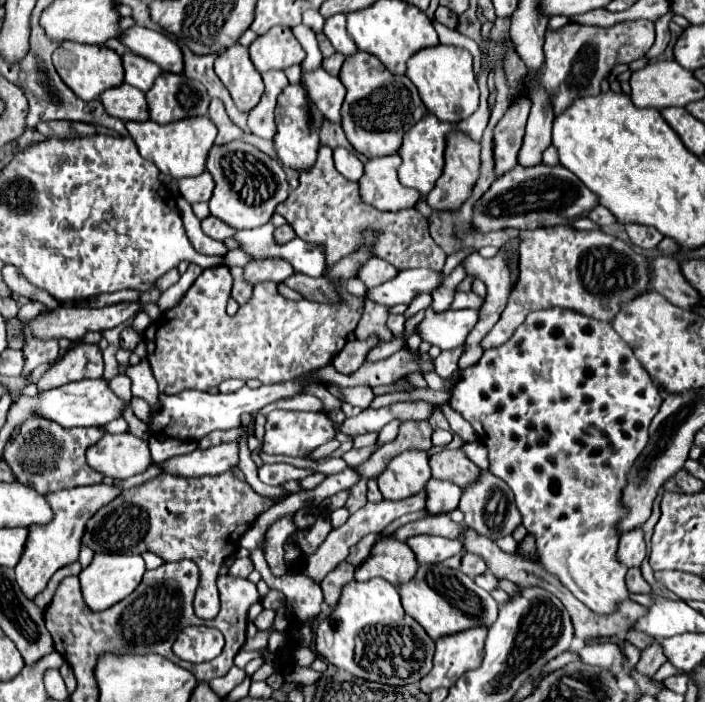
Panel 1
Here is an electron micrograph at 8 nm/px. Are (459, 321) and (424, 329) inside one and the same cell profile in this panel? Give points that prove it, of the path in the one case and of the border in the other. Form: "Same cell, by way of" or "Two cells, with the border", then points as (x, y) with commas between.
Same cell, by way of (444, 329)

